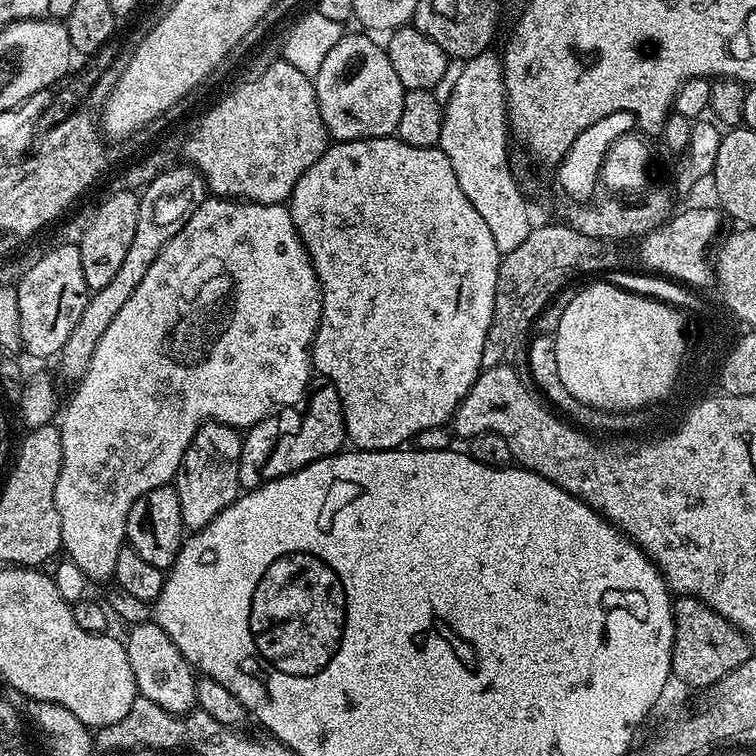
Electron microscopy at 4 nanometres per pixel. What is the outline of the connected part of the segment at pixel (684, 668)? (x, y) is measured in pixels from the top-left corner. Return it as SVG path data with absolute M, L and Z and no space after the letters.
M676 596L672 602L672 617L674 618L674 646L672 647L672 676L680 679L684 684L693 684L701 690L716 684L730 670L738 670L742 662L746 662L754 654L754 646L740 632L736 631L727 620L707 608L700 600L693 596Z

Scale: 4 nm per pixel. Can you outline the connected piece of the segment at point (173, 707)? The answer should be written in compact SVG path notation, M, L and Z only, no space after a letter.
M155 622L133 624L127 629L126 647L130 658L130 670L134 670L134 682L139 695L150 698L154 706L172 712L176 716L185 715L197 707L197 673L191 664L182 658L178 646L170 642L170 634L162 630Z

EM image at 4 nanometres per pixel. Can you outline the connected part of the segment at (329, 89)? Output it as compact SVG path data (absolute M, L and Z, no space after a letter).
M345 34L334 46L334 50L330 50L330 54L326 54L326 58L322 61L322 70L318 70L318 74L314 77L316 86L316 97L318 98L318 106L322 114L322 122L328 128L328 135L333 141L343 142L345 140L373 140L376 136L390 136L395 133L398 126L398 118L402 118L402 102L404 101L405 88L402 82L398 82L398 74L394 74L394 66L390 66L390 58L387 51L383 47L380 48L375 44L373 37L368 34L360 34L364 36L351 36Z

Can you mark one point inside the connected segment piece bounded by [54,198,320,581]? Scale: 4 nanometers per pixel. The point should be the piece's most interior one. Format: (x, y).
(220, 328)

